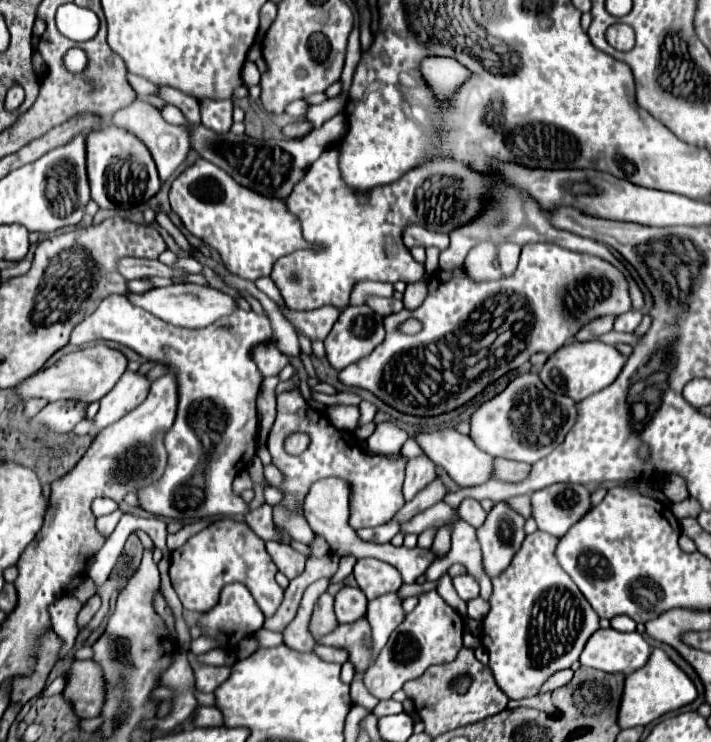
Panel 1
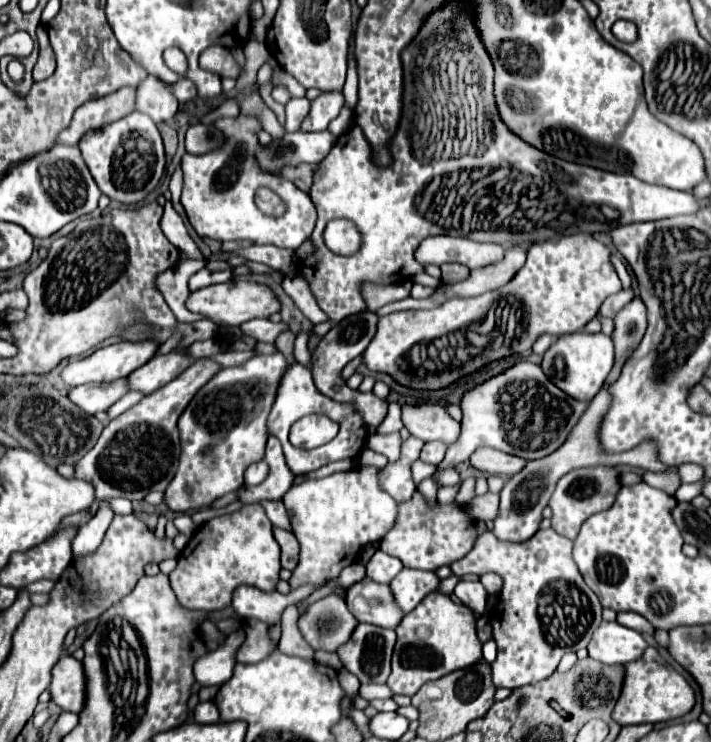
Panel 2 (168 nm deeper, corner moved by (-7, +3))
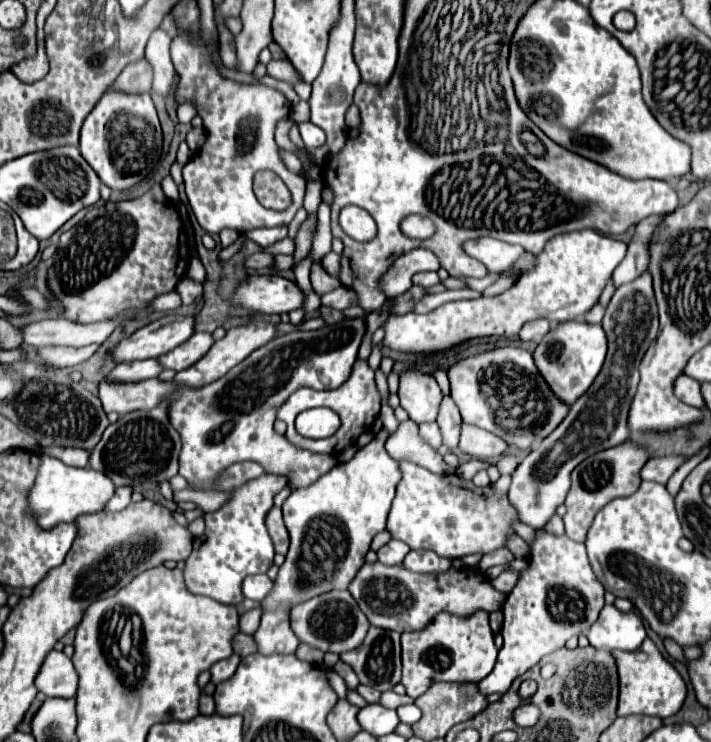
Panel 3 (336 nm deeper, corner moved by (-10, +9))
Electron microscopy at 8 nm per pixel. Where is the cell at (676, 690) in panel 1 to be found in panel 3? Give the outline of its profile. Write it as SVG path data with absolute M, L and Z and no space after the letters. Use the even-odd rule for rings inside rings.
M646 639L636 651L614 651L620 673L620 701L618 715L654 715L660 719L672 717L680 711L686 699L686 683L680 673L662 657L652 639Z

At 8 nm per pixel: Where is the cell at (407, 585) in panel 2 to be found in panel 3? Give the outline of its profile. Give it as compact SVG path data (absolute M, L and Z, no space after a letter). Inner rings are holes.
M410 551L404 559L404 567L412 573L444 573L450 569L452 559L434 555L434 551Z

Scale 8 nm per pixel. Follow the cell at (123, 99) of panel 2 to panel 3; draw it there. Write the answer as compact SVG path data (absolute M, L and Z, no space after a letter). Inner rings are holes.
M142 59L134 65L128 65L120 73L112 89L126 93L140 93L140 91L150 91L150 85L152 85L152 67L148 65L146 59Z

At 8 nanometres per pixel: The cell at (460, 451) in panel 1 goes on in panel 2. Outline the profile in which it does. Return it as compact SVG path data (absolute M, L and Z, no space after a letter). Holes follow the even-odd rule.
M421 403L421 405L403 405L403 425L411 435L427 441L445 441L451 445L459 437L459 421L449 417L443 405L439 403Z

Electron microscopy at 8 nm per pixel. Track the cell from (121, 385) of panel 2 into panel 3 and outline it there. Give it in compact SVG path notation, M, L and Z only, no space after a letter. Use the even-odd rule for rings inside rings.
M146 359L146 361L120 363L104 379L116 381L116 383L140 383L140 381L156 377L160 371L162 371L162 367L156 359Z

